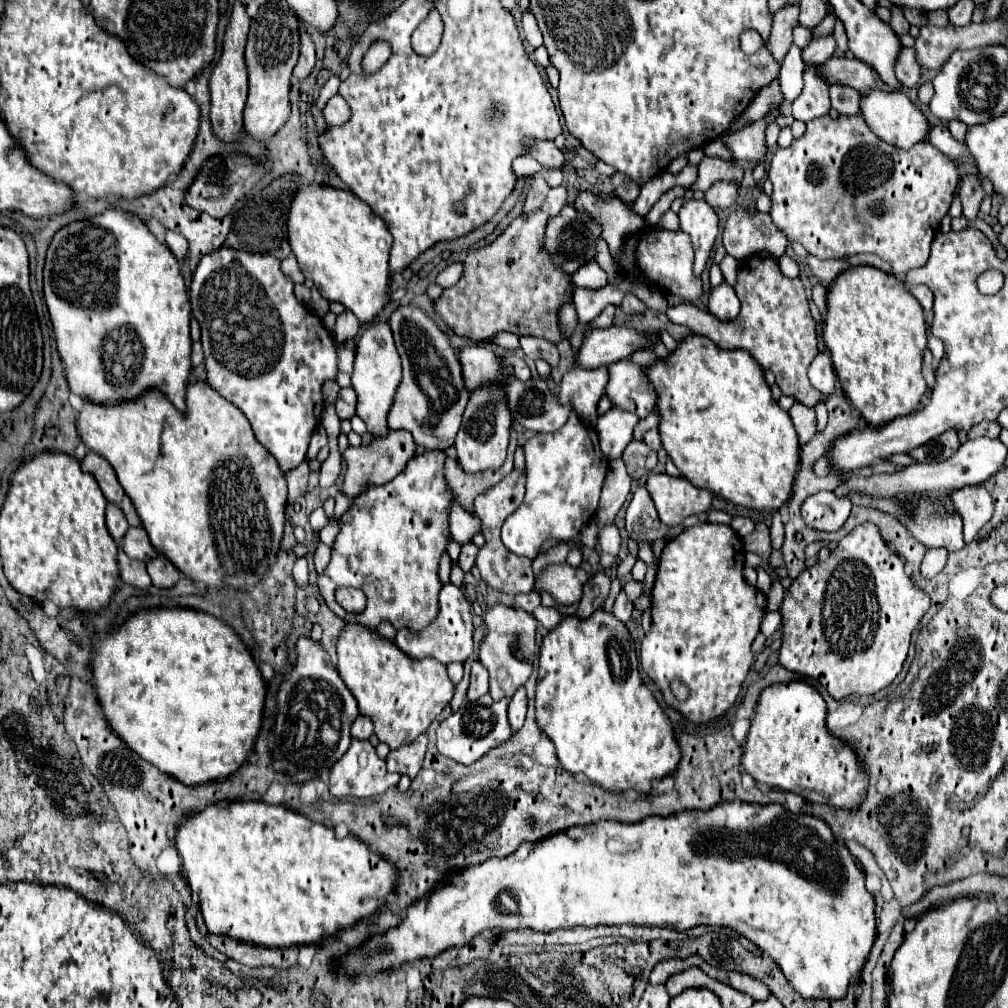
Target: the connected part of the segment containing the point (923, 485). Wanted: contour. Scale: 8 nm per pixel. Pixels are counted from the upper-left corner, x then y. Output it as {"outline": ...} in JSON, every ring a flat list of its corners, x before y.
{"outline":[[977,437,977,439,965,441,953,457,949,457,947,461,941,461,941,463,913,463,913,465,905,467,903,471,891,473,891,475,869,475,865,467,857,469,857,471,853,471,851,479,845,485,835,489,835,493,839,497,845,497,847,491,855,489,855,491,867,493,871,497,881,497,881,499,889,499,895,495,945,495,949,491,961,489,965,485,985,483,1003,467,1005,457,1007,457,1007,447,999,439]]}

